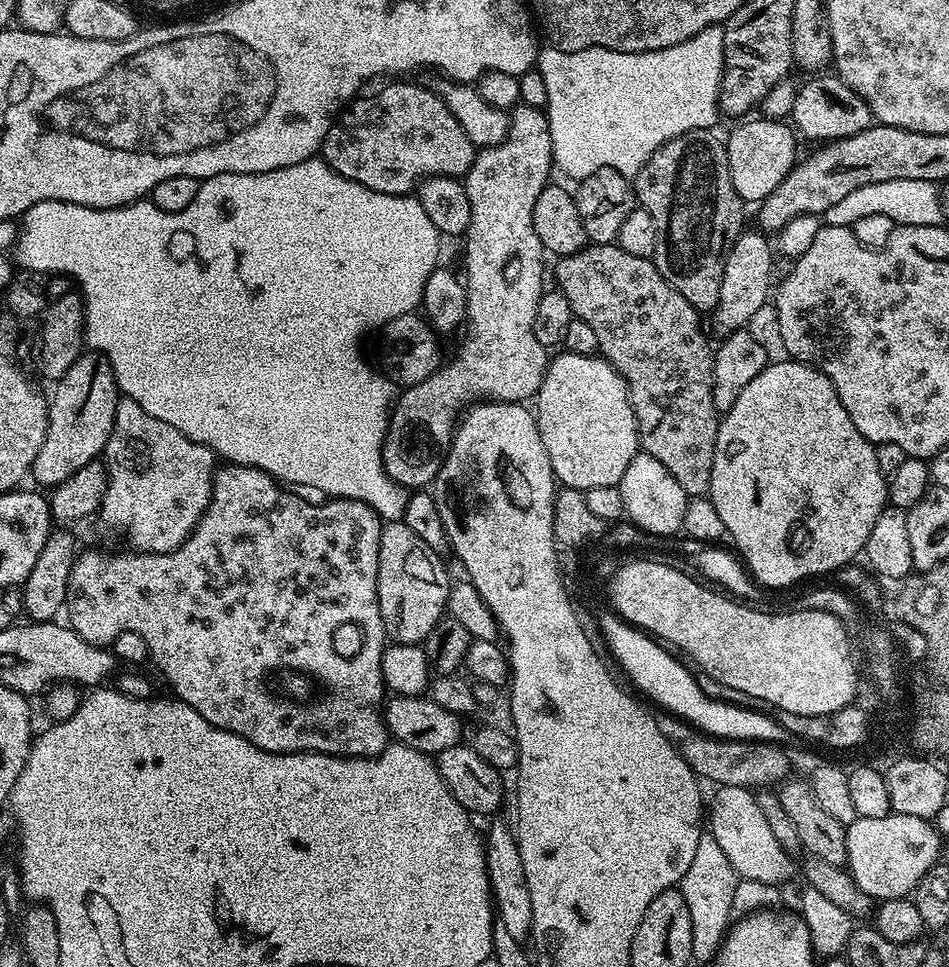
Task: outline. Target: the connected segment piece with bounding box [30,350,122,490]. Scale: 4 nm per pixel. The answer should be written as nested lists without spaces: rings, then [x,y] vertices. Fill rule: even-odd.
[[[91,350],[78,357],[65,376],[55,381],[54,388],[56,393],[51,393],[48,401],[46,438],[42,450],[38,450],[34,458],[30,473],[31,483],[41,484],[36,486],[44,490],[66,482],[70,474],[82,470],[82,466],[103,453],[114,430],[114,418],[122,395],[108,359]]]

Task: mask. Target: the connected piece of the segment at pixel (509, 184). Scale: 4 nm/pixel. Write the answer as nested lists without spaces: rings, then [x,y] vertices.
[[[519,103],[510,112],[508,137],[496,148],[479,149],[474,162],[470,166],[468,175],[463,177],[462,183],[465,188],[466,197],[470,200],[470,222],[468,231],[462,236],[462,242],[464,242],[464,272],[462,271],[462,276],[466,281],[464,297],[466,298],[466,306],[468,307],[466,323],[462,328],[464,341],[461,342],[460,349],[456,352],[456,357],[449,364],[447,361],[443,366],[437,368],[434,374],[430,374],[430,378],[426,378],[414,386],[403,389],[395,397],[392,411],[388,414],[388,429],[384,435],[384,445],[382,446],[384,473],[396,484],[401,484],[406,490],[424,490],[435,481],[438,470],[440,469],[440,461],[444,453],[452,445],[452,434],[456,431],[458,421],[465,409],[477,402],[499,402],[502,404],[528,402],[535,397],[537,390],[542,386],[542,378],[548,369],[550,352],[547,347],[543,346],[535,338],[535,312],[538,310],[540,297],[546,292],[546,286],[544,286],[544,259],[546,259],[546,253],[542,242],[538,242],[538,233],[535,232],[532,223],[534,222],[534,202],[537,200],[538,194],[542,194],[544,187],[550,183],[551,176],[548,175],[551,172],[554,172],[554,165],[552,162],[552,143],[550,142],[548,117],[541,109],[531,108],[530,106]]]

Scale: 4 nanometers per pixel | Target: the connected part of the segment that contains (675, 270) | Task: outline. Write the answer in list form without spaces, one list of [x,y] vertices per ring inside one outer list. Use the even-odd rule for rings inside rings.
[[[715,131],[687,132],[678,138],[670,138],[652,155],[650,162],[634,177],[636,202],[654,218],[658,226],[658,246],[654,263],[656,268],[701,314],[711,313],[718,302],[718,290],[722,286],[722,270],[726,270],[726,258],[734,242],[745,231],[745,201],[734,190],[728,169],[728,149],[725,141],[715,136]]]

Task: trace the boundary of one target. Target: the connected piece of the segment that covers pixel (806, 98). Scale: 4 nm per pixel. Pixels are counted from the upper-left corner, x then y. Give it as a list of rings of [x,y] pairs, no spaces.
[[[816,74],[805,80],[808,81],[806,81],[804,85],[801,83],[796,89],[796,97],[794,98],[794,106],[792,107],[790,117],[791,127],[795,129],[803,139],[805,136],[808,140],[831,142],[841,140],[842,138],[850,138],[862,130],[872,127],[874,123],[872,111],[866,106],[864,99],[858,94],[854,94],[854,90],[850,90],[850,86],[846,86],[846,82],[842,82],[839,76],[835,74]]]

